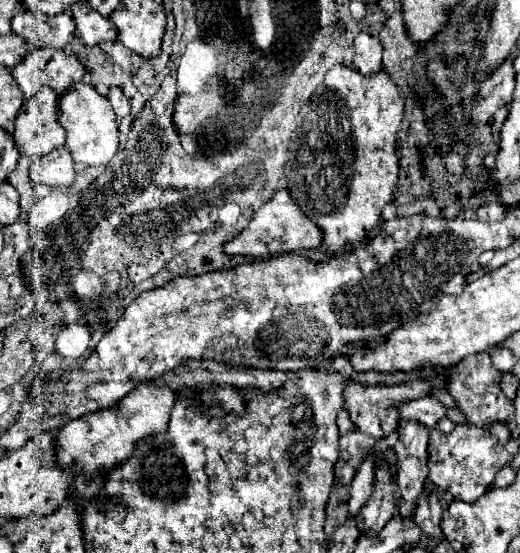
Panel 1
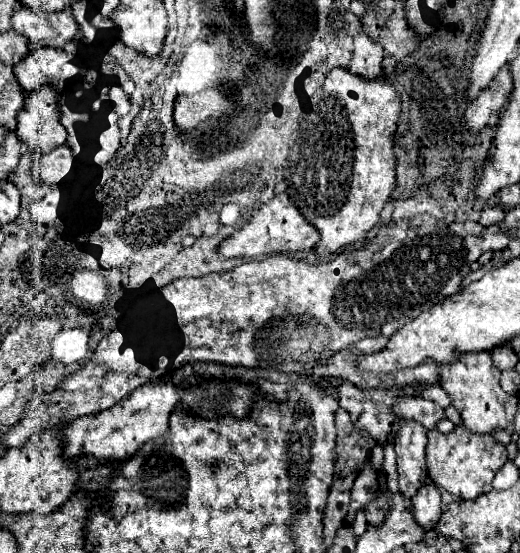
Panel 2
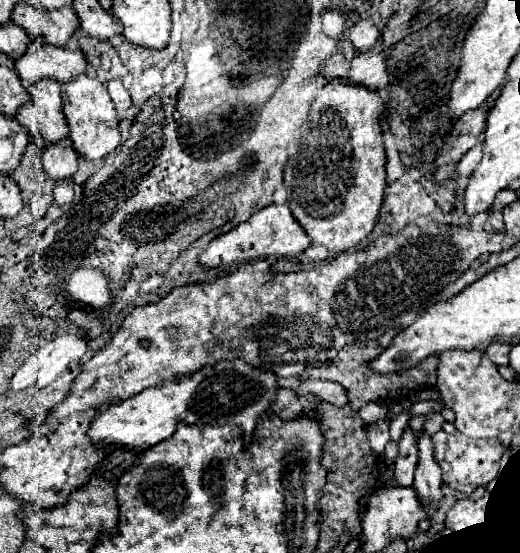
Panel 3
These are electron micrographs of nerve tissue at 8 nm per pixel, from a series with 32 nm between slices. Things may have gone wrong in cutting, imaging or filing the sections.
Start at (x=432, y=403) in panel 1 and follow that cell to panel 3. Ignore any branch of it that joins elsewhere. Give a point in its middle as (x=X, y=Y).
(x=433, y=422)

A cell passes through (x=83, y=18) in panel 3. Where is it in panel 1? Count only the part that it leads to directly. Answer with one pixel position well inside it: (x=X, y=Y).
(x=93, y=29)

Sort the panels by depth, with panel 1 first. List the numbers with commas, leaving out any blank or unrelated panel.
1, 2, 3

